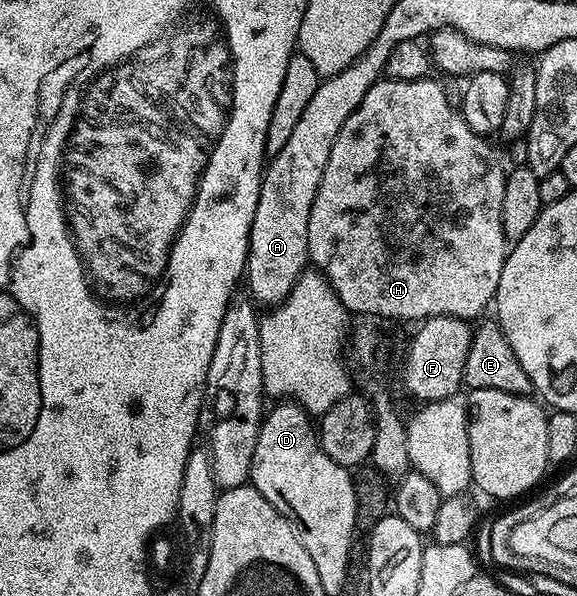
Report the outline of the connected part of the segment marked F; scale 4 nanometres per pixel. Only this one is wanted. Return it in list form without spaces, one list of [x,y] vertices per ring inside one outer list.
[[[436,316],[425,319],[415,330],[418,331],[406,350],[406,363],[402,366],[402,382],[407,392],[418,404],[455,397],[464,386],[464,364],[474,335],[471,323],[465,318]]]

